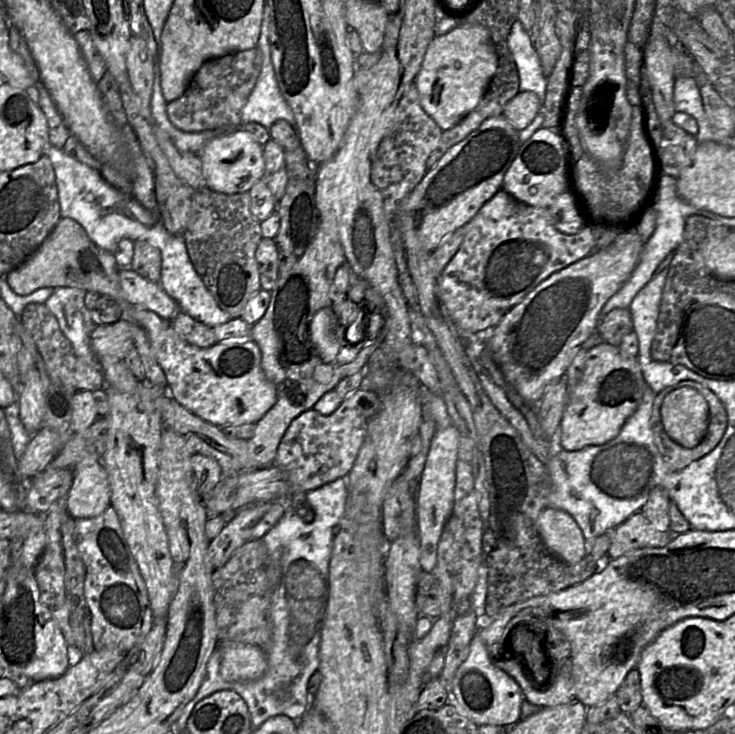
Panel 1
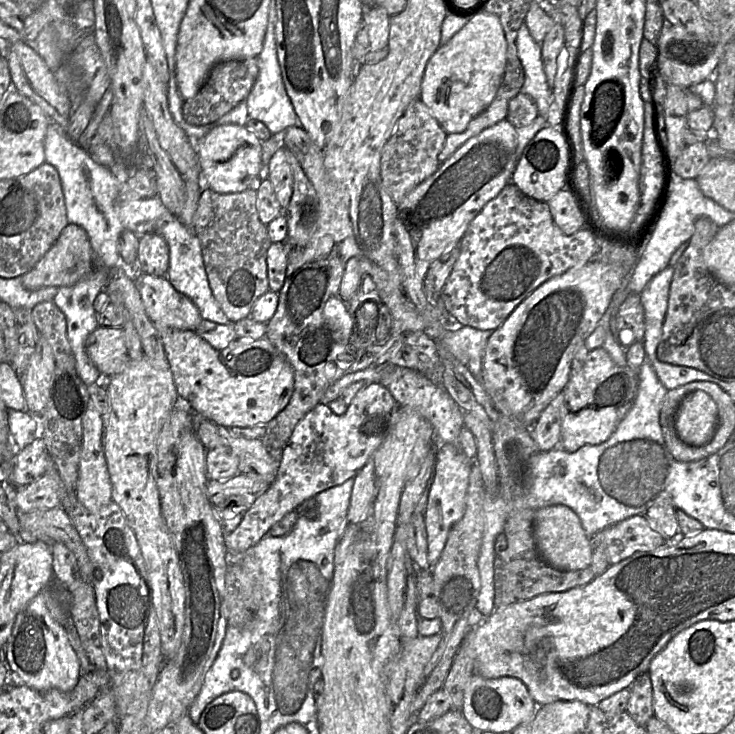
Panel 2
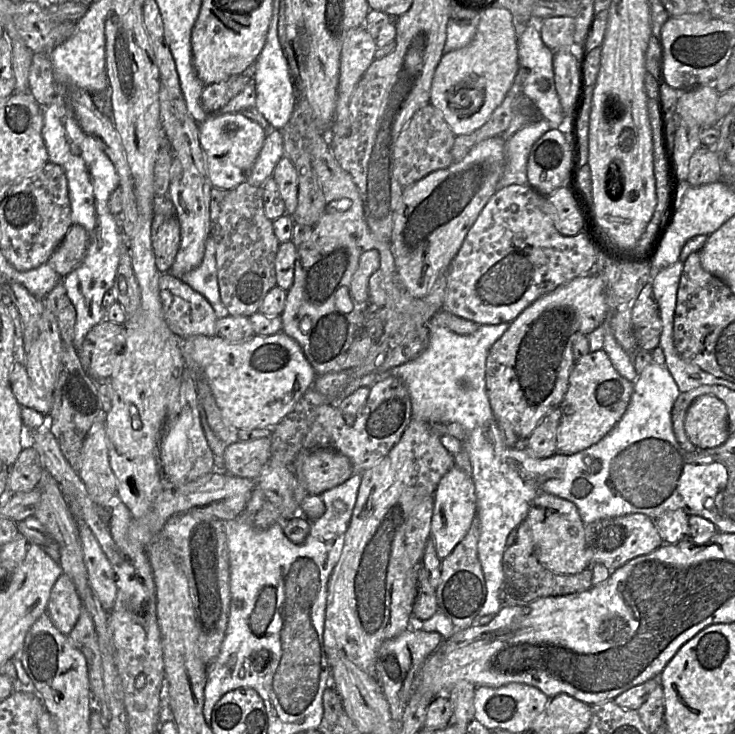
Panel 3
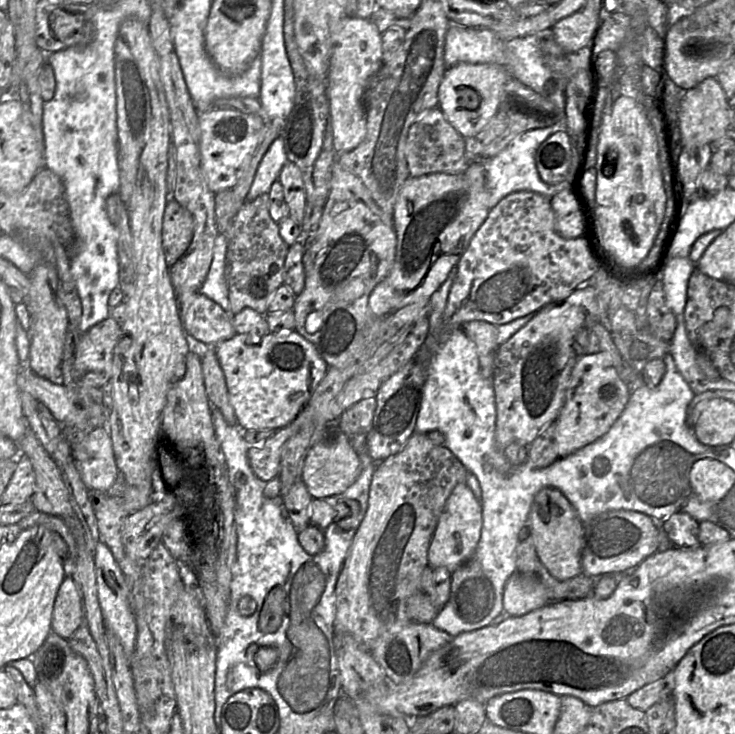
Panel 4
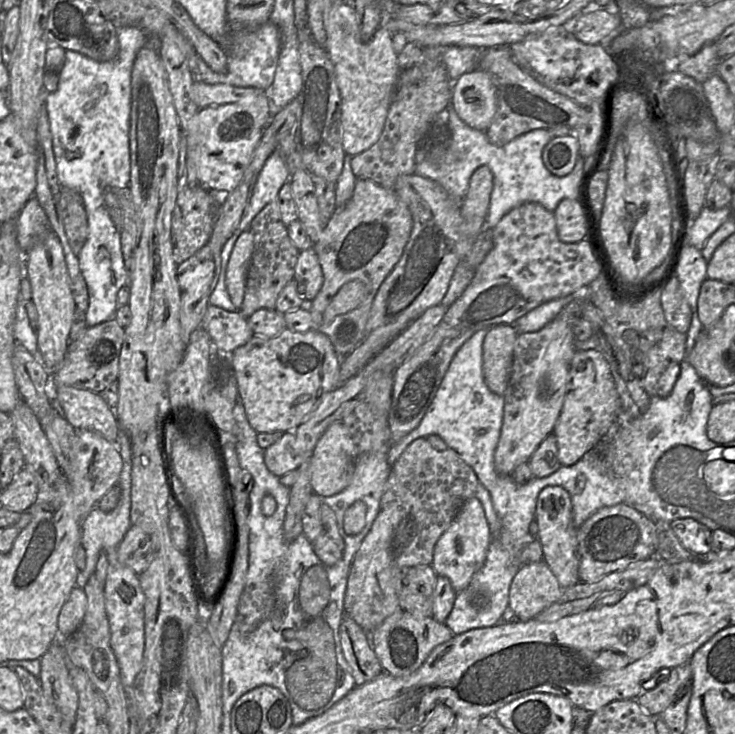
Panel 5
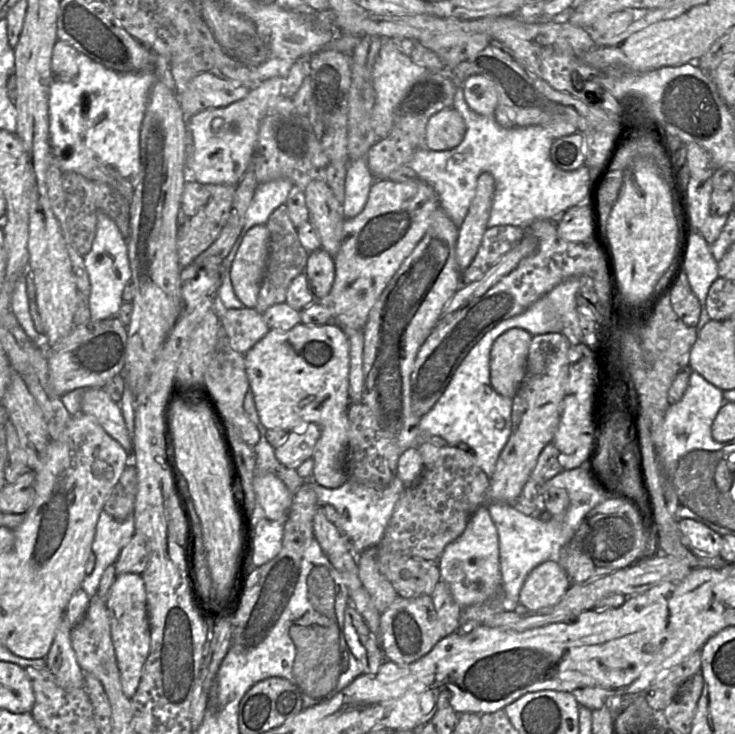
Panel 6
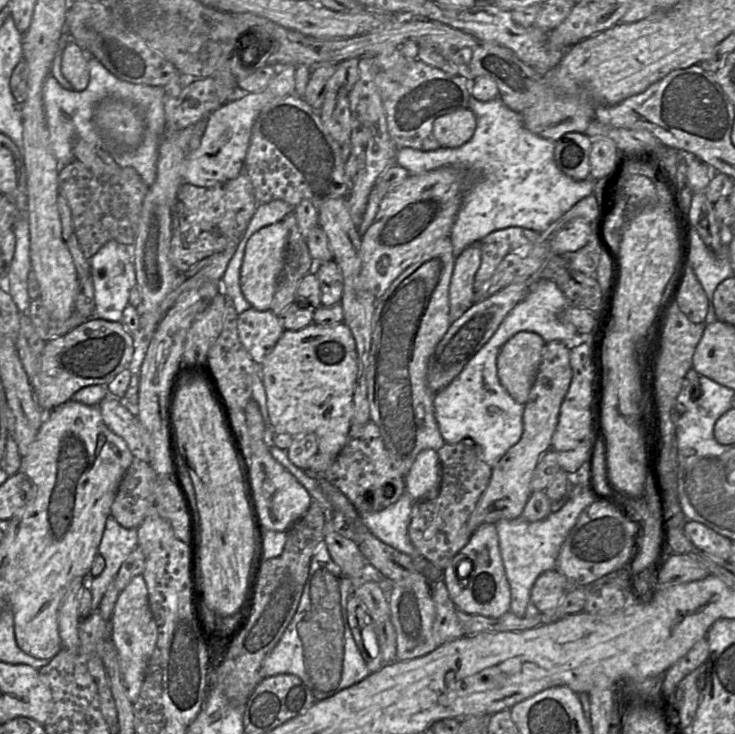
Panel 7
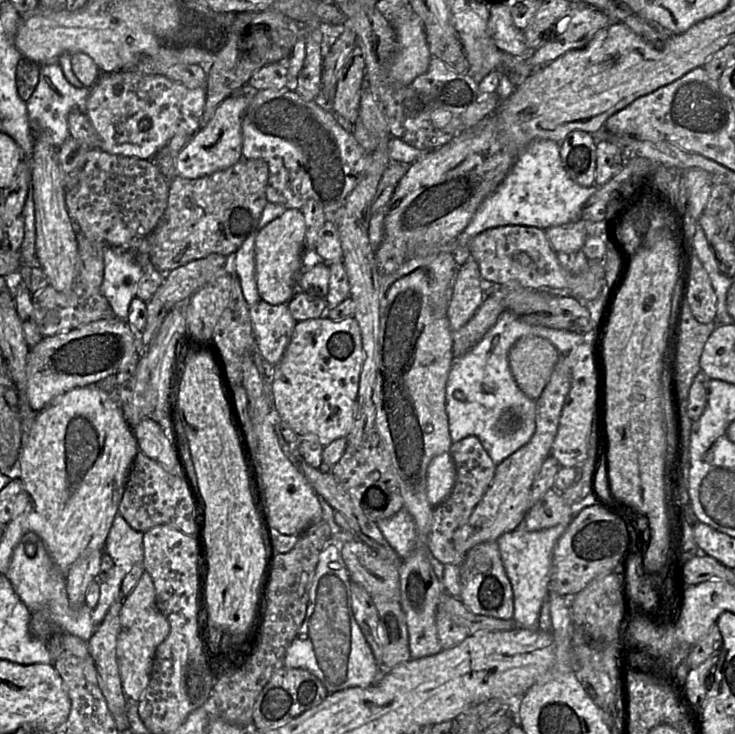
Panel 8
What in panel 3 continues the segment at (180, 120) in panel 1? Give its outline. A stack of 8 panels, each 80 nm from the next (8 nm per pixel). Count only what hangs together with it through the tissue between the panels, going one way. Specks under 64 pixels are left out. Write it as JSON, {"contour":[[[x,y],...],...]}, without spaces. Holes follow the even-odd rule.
{"contour":[[[253,64],[240,74],[206,86],[201,94],[201,105],[204,111],[211,115],[221,110],[253,80],[255,71],[256,66]]]}

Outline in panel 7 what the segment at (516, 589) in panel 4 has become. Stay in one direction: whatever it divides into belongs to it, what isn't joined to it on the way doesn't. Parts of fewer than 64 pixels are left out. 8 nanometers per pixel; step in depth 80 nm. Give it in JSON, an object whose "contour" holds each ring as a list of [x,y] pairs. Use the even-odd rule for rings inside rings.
{"contour":[[[552,569],[542,573],[533,584],[530,603],[539,612],[554,610],[565,595],[565,580],[558,570]]]}

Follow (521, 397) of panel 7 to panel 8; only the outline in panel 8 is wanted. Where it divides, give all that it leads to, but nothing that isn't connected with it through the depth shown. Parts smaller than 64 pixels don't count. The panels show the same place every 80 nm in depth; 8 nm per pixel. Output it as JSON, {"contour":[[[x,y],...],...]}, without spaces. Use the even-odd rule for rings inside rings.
{"contour":[[[540,336],[521,337],[508,353],[509,367],[518,387],[532,400],[541,395],[558,360],[558,350]]]}

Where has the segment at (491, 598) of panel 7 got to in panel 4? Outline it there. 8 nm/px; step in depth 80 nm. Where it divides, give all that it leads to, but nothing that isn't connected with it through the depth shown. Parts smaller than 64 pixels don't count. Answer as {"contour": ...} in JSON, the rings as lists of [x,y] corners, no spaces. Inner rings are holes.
{"contour":[[[466,483],[456,485],[444,505],[431,539],[429,567],[445,567],[452,573],[472,558],[481,537],[482,523],[481,505],[469,486]]]}

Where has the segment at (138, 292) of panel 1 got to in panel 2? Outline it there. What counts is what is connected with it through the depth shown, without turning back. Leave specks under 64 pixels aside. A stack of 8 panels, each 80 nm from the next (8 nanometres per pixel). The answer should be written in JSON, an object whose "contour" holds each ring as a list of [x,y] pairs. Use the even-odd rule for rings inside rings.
{"contour":[[[140,273],[134,275],[133,281],[145,311],[154,323],[194,331],[203,320],[192,300],[178,292],[166,276]]]}

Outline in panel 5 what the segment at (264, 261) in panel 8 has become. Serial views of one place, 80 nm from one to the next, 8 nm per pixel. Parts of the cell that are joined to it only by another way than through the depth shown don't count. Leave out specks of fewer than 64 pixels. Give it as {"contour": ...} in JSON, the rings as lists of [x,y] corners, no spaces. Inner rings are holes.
{"contour":[[[245,231],[237,238],[226,269],[225,282],[233,304],[238,308],[243,302],[246,275],[253,251],[254,238],[251,231]]]}

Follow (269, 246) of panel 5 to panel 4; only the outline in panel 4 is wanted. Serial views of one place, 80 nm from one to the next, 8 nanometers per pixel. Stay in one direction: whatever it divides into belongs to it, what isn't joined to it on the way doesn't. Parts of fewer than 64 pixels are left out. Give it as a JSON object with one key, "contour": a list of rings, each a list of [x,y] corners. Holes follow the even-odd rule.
{"contour":[[[268,194],[245,201],[230,220],[225,233],[220,235],[225,235],[227,242],[225,279],[230,312],[235,315],[250,308],[259,314],[268,313],[273,293],[284,283],[284,263],[289,248],[279,234],[278,223],[270,216]]]}

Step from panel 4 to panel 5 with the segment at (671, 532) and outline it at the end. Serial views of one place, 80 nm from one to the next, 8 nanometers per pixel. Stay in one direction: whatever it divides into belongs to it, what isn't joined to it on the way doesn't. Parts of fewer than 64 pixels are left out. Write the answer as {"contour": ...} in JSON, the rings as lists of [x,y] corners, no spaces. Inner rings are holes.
{"contour":[[[679,518],[670,522],[671,529],[687,550],[696,555],[712,551],[712,532],[693,518]]]}

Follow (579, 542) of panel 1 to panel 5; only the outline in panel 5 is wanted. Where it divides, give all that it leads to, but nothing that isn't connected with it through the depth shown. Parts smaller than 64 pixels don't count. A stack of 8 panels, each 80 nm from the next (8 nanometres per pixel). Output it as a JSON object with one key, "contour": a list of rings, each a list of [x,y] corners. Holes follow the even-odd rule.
{"contour":[[[547,486],[539,493],[535,521],[537,524],[536,539],[540,542],[543,561],[551,569],[563,589],[574,586],[580,581],[577,556],[577,529],[572,519],[572,504],[569,493],[560,486]]]}

